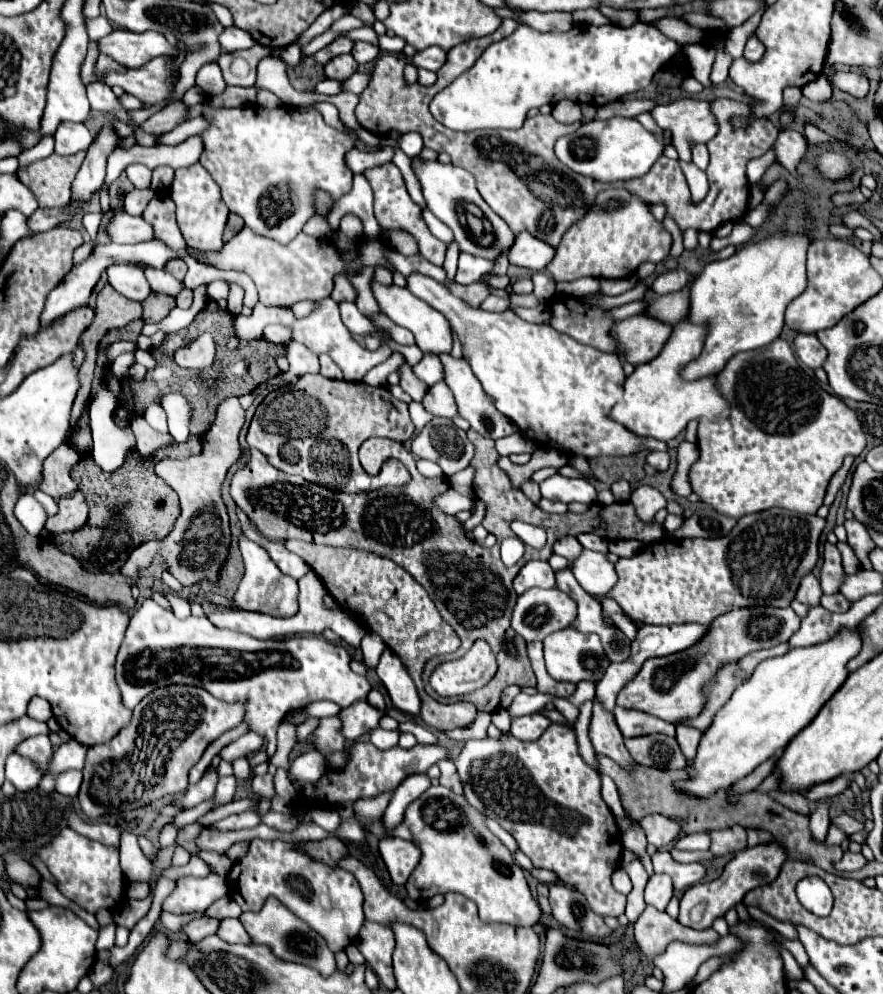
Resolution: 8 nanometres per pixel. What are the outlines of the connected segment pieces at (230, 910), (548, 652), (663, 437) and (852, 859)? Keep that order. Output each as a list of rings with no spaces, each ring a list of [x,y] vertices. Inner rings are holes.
[[[230,895],[227,896],[228,897],[219,899],[219,901],[215,901],[203,915],[205,915],[205,917],[213,917],[213,919],[225,919],[225,917],[238,918],[239,915],[241,915],[241,909],[239,909],[239,905],[231,899]]]
[[[567,627],[563,631],[555,631],[543,639],[543,653],[545,653],[545,665],[547,671],[553,679],[557,681],[567,681],[567,683],[579,683],[579,681],[599,681],[607,667],[609,659],[607,653],[603,651],[601,639],[595,633],[581,633],[575,631],[575,627]]]
[[[683,319],[673,327],[671,337],[667,339],[661,353],[651,359],[645,365],[639,365],[633,375],[625,381],[625,395],[621,403],[617,403],[611,411],[611,417],[625,425],[629,431],[641,435],[641,437],[655,437],[659,441],[669,441],[677,437],[689,421],[693,419],[723,419],[727,417],[729,403],[723,401],[715,377],[699,377],[695,381],[685,381],[681,377],[683,367],[687,367],[689,361],[695,361],[697,355],[703,351],[707,335],[707,325],[691,323],[689,319]]]
[[[845,851],[843,853],[843,859],[839,863],[833,863],[833,867],[837,871],[855,871],[855,869],[861,869],[865,865],[865,857],[861,853],[851,853],[851,851]]]

